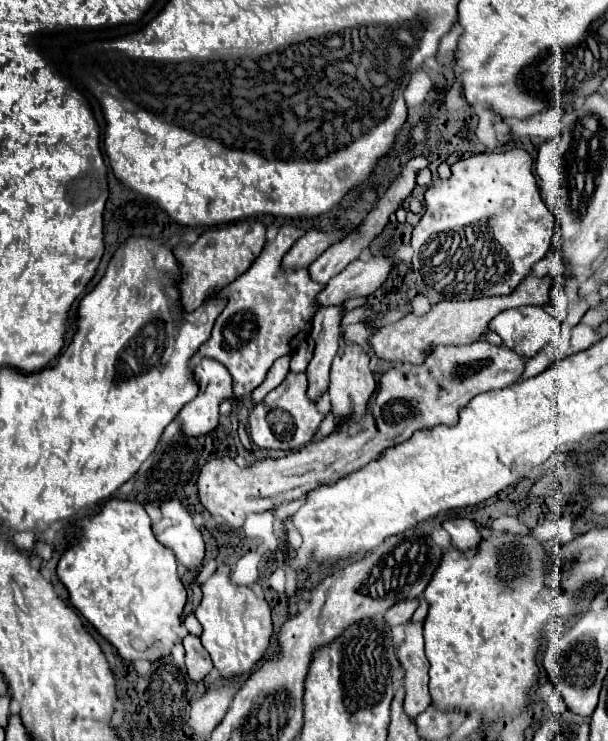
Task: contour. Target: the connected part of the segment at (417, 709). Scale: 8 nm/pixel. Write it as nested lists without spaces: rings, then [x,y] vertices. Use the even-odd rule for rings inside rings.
[[[422,622],[406,624],[406,640],[398,650],[400,666],[404,672],[402,686],[404,686],[404,712],[410,720],[414,720],[420,712],[430,706],[428,694],[428,658],[424,654],[424,640],[422,640]]]

